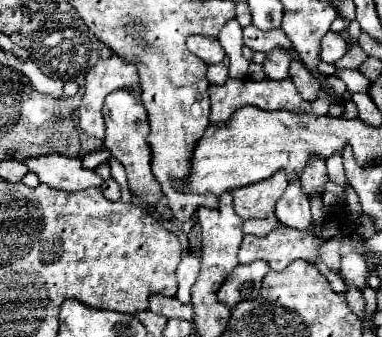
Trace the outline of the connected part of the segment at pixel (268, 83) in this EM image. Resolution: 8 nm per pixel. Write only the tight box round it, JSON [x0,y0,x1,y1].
[210,77,334,123]

